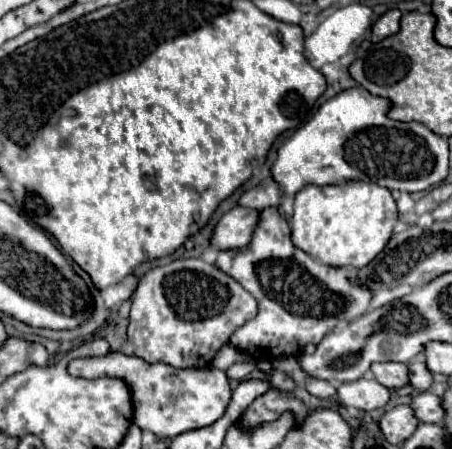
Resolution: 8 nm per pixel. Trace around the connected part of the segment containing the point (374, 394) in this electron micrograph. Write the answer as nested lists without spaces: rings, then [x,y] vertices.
[[[360,378],[348,384],[340,384],[338,386],[338,402],[344,406],[352,406],[364,412],[382,408],[388,404],[392,396],[392,390],[386,386],[380,386],[380,382],[376,382],[374,378]]]

